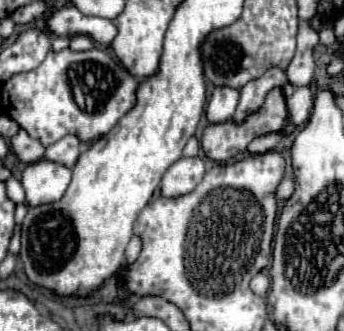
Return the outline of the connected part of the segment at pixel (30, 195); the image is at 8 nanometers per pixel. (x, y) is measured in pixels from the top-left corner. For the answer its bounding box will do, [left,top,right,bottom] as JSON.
[22,160,72,206]

